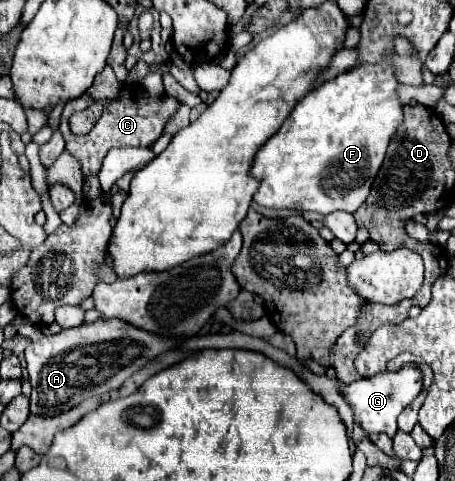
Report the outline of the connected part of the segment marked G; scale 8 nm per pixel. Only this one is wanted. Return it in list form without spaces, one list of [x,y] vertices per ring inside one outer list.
[[[404,364],[396,372],[386,370],[372,378],[362,378],[358,382],[352,382],[352,384],[344,386],[342,392],[352,402],[354,412],[360,416],[360,424],[366,430],[366,434],[384,432],[392,438],[398,430],[398,426],[396,426],[398,414],[422,392],[422,380],[424,380],[424,374],[418,368],[418,364]]]

